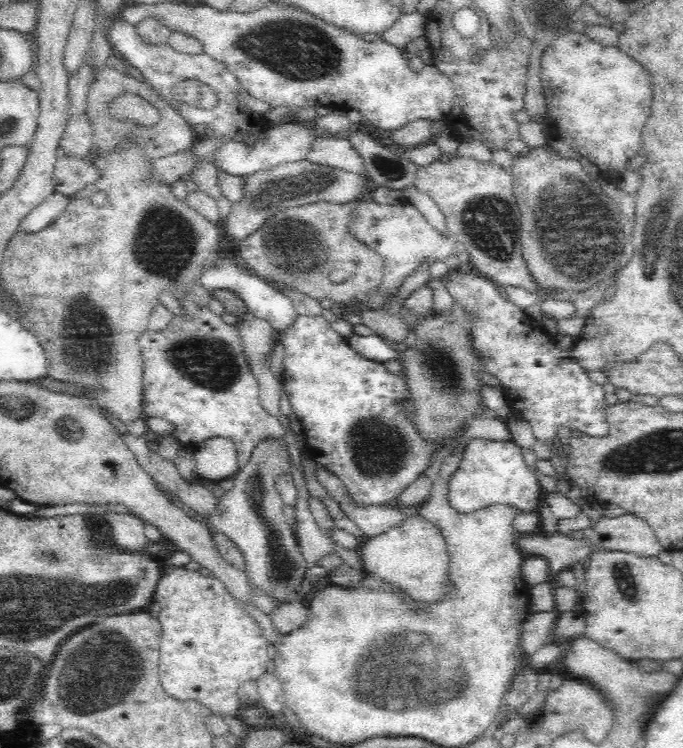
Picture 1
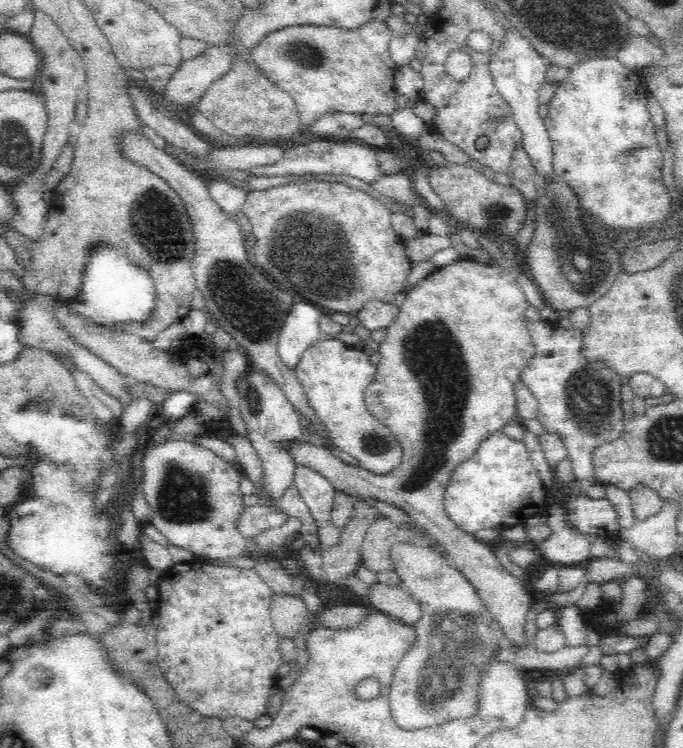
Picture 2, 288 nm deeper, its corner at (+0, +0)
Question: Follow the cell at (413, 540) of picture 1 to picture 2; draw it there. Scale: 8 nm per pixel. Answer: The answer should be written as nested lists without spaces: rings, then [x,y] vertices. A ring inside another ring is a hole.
[[[398,542],[390,548],[390,560],[392,570],[404,582],[400,588],[412,594],[422,608],[422,618],[414,624],[418,644],[400,660],[390,688],[396,726],[412,732],[474,716],[480,696],[478,674],[496,660],[502,634],[488,626],[490,616],[472,582],[430,546]]]

